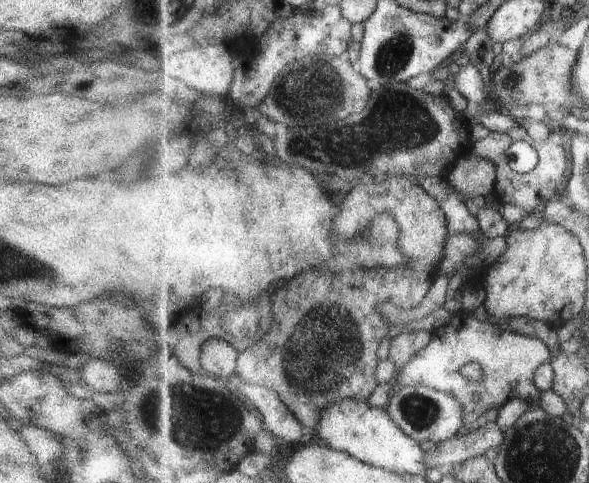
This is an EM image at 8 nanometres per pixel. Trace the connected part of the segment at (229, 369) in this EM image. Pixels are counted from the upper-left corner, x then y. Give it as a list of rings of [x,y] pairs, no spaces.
[[[211,339],[201,349],[203,371],[213,373],[215,377],[229,379],[231,375],[237,374],[235,373],[237,357],[239,357],[237,349],[222,339]]]

